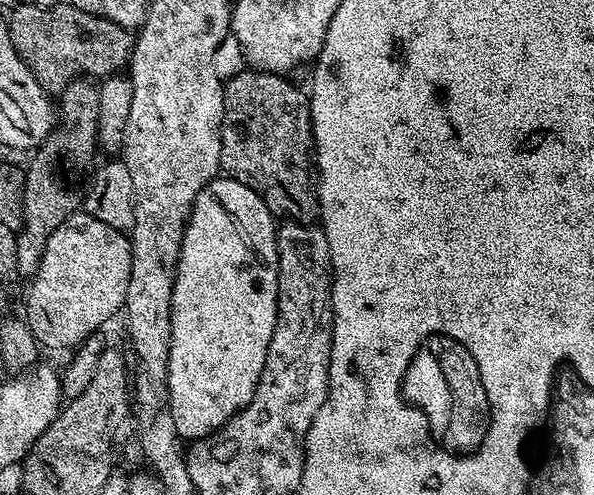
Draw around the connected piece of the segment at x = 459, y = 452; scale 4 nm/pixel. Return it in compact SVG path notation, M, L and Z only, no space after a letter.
M428 332L428 336L420 336L420 348L434 352L438 374L448 390L446 426L454 444L452 460L472 460L472 456L480 456L484 444L488 444L488 432L492 432L492 396L488 396L488 384L484 384L484 372L480 372L476 352L472 352L464 340L452 336L452 332Z

